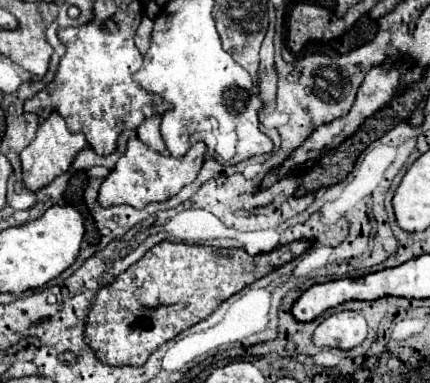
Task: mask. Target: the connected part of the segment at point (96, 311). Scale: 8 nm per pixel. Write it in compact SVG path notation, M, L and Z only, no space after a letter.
M298 240L286 246L280 246L268 254L248 256L244 250L216 250L210 246L200 244L186 244L186 242L160 242L152 250L148 250L140 262L132 264L128 270L124 270L112 284L104 286L96 298L92 300L88 318L86 318L86 330L84 340L86 344L96 352L96 356L106 364L132 364L142 366L148 356L164 342L172 340L182 330L194 326L196 322L210 316L226 298L240 292L244 286L252 284L254 280L270 274L278 266L294 260L296 256L304 254L312 244L308 240Z

